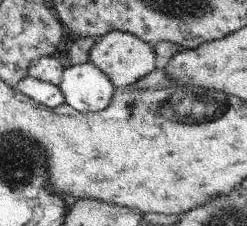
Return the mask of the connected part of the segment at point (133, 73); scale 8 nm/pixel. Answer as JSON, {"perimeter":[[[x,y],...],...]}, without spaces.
{"perimeter":[[[111,31],[98,38],[89,50],[89,60],[95,68],[99,68],[116,90],[128,88],[146,74],[155,70],[155,52],[149,43],[123,31]]]}

